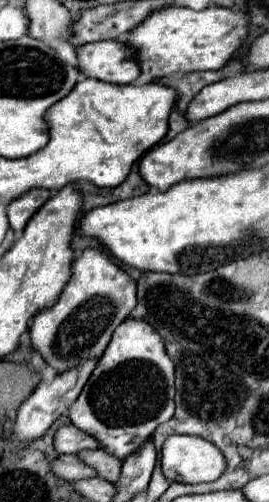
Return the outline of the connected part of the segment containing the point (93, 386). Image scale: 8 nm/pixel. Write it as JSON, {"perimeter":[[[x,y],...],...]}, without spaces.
{"perimeter":[[[127,318],[115,328],[107,350],[103,352],[95,372],[91,374],[91,380],[87,380],[83,392],[69,408],[69,418],[77,428],[91,432],[103,444],[103,450],[123,460],[127,454],[143,446],[143,442],[153,434],[153,430],[159,424],[171,420],[175,412],[173,398],[175,398],[175,366],[165,352],[163,338],[145,320]]]}

